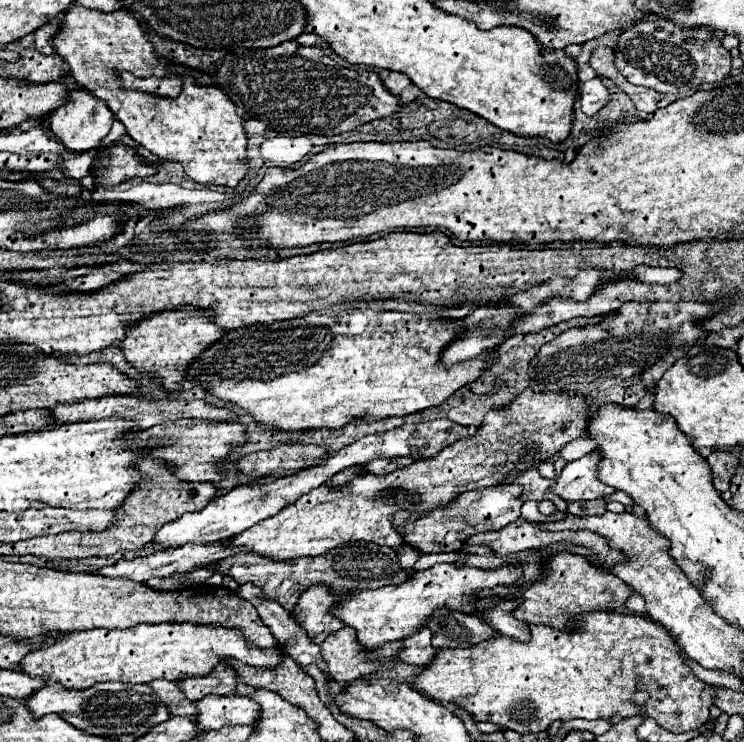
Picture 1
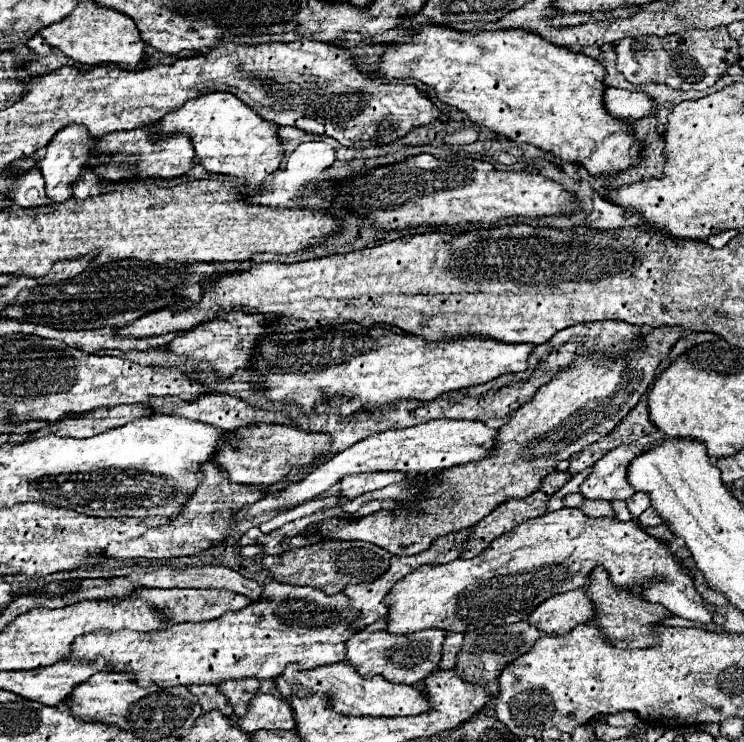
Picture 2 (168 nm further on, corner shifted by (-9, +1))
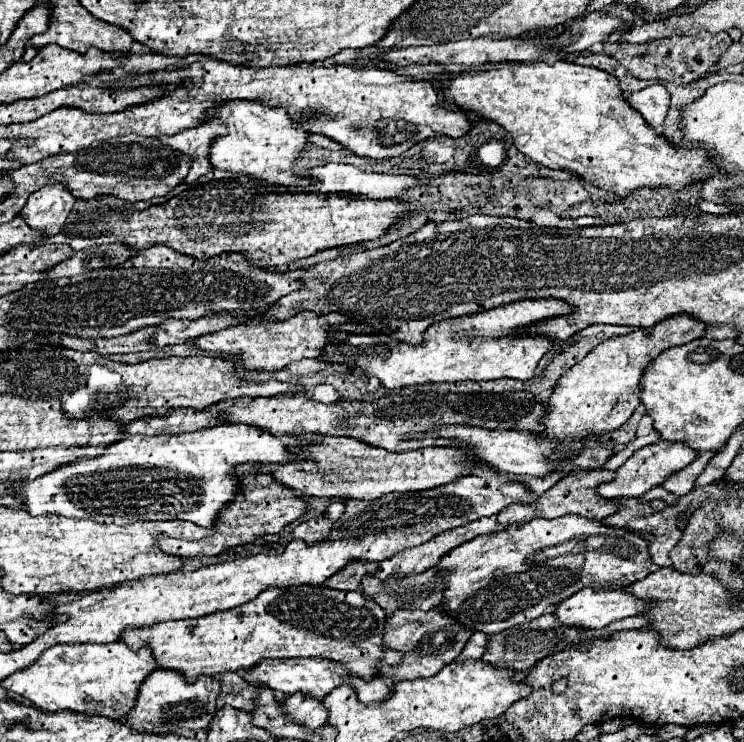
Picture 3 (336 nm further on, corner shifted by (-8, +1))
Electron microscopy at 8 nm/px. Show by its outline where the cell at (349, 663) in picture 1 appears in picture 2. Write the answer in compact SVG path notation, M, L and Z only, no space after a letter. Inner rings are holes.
M380 619L380 625L370 625L364 631L356 633L346 643L346 661L358 669L362 677L374 677L382 675L392 683L406 683L414 685L422 679L426 679L434 669L438 669L440 657L442 657L442 643L446 633L440 629L426 629L420 633L412 633L408 637L400 637L394 633L388 633L384 629L384 619Z

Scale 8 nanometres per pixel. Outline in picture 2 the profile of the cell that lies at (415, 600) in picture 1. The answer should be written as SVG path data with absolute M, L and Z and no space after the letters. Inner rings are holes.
M564 507L564 509L560 509L560 511L546 513L546 515L542 515L542 517L524 521L524 523L518 525L514 531L510 531L510 533L502 535L500 539L492 541L492 545L490 545L484 553L480 553L480 555L476 555L476 557L472 557L472 559L462 559L462 557L458 557L458 559L454 559L454 561L450 561L450 563L442 563L442 565L422 565L420 569L408 573L408 577L404 577L402 581L398 581L398 583L394 585L394 589L388 593L388 597L386 597L386 603L390 605L390 609L388 609L388 631L390 631L390 633L396 633L396 635L408 635L408 633L422 631L422 629L444 629L444 631L452 631L452 633L464 633L464 631L472 631L472 629L482 629L482 627L486 627L486 625L512 625L512 623L518 623L518 621L526 619L528 613L532 613L532 611L536 609L536 605L540 605L540 601L546 601L548 597L554 597L556 593L566 593L566 591L572 591L572 589L578 589L578 587L588 587L588 583L590 583L590 573L592 573L594 567L598 567L598 565L608 571L608 575L610 575L610 579L612 579L614 585L620 585L620 587L622 587L622 585L642 585L642 587L644 587L642 591L646 591L646 597L648 597L650 603L664 605L670 613L674 613L674 615L678 615L678 617L684 617L684 619L690 619L690 621L696 621L696 623L700 623L700 625L712 623L712 611L714 611L712 605L708 605L708 603L700 597L700 593L694 589L692 577L686 573L686 569L684 569L682 563L674 557L674 553L670 551L670 547L668 547L666 543L662 543L662 541L650 537L650 535L648 535L638 523L634 523L634 521L626 521L626 523L624 523L624 521L618 521L618 519L604 519L604 517L592 519L592 517L586 517L580 509L568 509L568 507Z

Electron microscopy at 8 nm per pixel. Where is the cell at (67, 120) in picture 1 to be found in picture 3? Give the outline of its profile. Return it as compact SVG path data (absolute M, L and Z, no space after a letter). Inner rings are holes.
M51 181L31 193L21 215L33 229L43 229L47 235L55 235L67 221L73 203L75 197L63 183Z

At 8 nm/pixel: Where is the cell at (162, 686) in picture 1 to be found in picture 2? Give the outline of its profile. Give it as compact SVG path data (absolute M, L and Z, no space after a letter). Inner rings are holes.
M190 685L188 689L192 689L192 693L198 697L198 701L200 701L204 711L220 709L228 717L234 713L232 705L224 697L224 693L218 689L218 685Z

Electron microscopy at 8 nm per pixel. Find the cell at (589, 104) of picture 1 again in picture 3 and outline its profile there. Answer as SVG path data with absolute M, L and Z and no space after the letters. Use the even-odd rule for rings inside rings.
M655 83L641 91L629 93L627 103L643 115L647 125L657 129L663 125L663 119L669 109L669 91L661 83Z

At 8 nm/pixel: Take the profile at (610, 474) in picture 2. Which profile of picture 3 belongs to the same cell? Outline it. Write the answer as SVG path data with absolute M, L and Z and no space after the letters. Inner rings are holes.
M659 441L655 445L647 445L639 451L635 451L617 471L615 479L609 483L601 483L595 491L605 499L619 499L619 497L641 497L645 491L649 491L655 485L661 485L669 475L683 469L683 465L689 465L697 453L693 449L687 449L687 445L679 445L679 441Z

